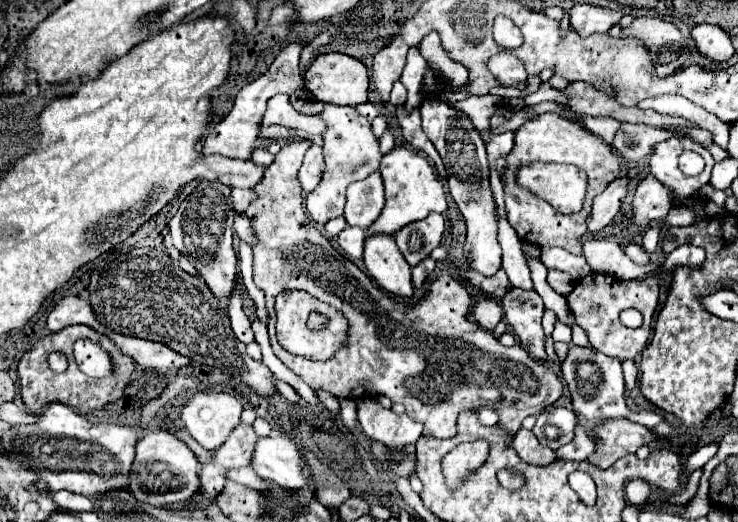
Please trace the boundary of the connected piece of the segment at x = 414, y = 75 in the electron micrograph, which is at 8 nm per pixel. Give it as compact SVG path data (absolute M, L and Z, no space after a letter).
M410 48L408 52L408 62L402 72L400 82L408 88L408 100L406 100L406 110L412 112L422 104L420 90L422 90L422 76L426 72L426 60L422 58L418 48Z

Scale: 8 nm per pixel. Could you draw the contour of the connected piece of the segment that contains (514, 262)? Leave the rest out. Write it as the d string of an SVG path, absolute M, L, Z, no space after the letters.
M500 218L500 224L498 224L498 242L502 246L502 268L508 274L510 284L522 290L534 290L528 260L520 250L522 240L504 218Z

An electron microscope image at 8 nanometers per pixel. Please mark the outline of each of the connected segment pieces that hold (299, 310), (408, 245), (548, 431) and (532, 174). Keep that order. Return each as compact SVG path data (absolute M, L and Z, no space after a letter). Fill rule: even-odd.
M288 290L281 292L276 297L274 308L277 317L277 339L288 352L306 356L310 360L328 360L344 344L344 340L346 340L348 322L342 316L342 312L338 312L336 308L332 308L332 306L316 300L316 298L305 291ZM312 312L318 312L318 314L322 314L328 320L328 324L322 330L310 330L308 328L306 322L308 322L308 316Z
M430 214L426 220L420 220L418 224L408 224L394 238L406 262L410 266L416 266L426 256L430 256L430 252L436 246L440 246L444 228L446 226L444 226L442 214Z
M550 406L542 414L538 414L538 420L532 432L542 446L558 450L560 446L568 444L574 438L576 426L578 426L578 420L572 410Z
M532 164L530 168L520 168L518 184L562 214L578 212L586 194L586 174L566 164Z

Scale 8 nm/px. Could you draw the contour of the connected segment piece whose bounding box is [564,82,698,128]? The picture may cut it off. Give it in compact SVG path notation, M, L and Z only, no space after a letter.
M572 82L566 90L570 104L566 106L568 112L590 114L590 116L612 116L620 122L644 122L650 126L672 126L672 128L698 128L686 118L680 116L664 116L654 110L640 110L638 106L626 108L620 102L614 102L612 96L596 90L584 82Z

